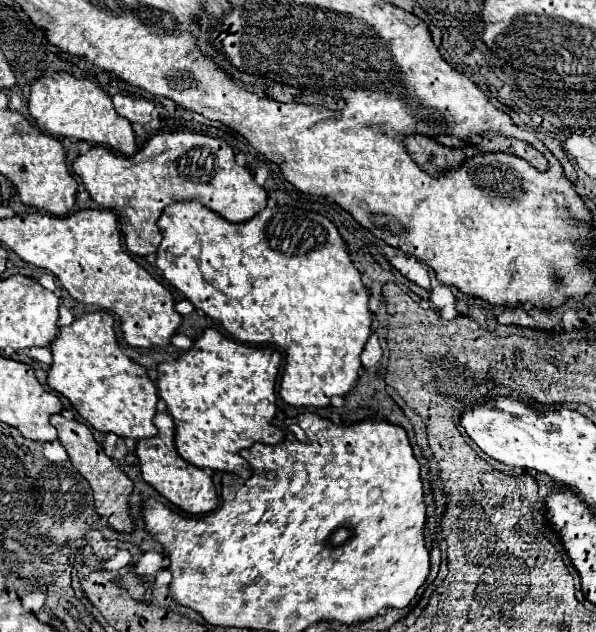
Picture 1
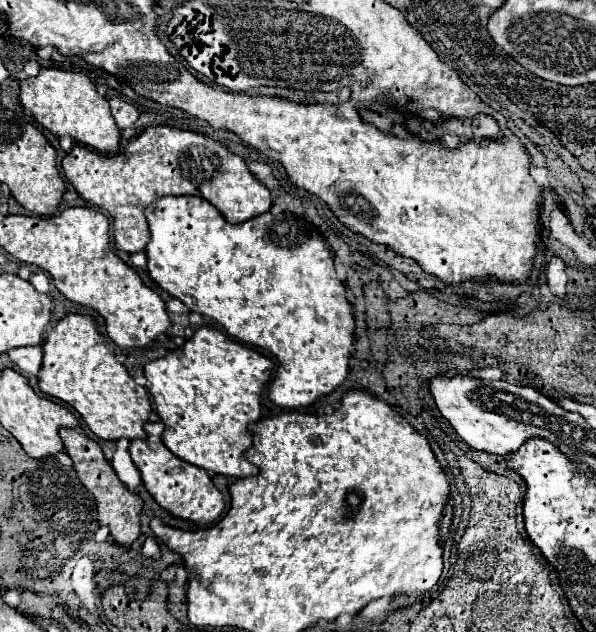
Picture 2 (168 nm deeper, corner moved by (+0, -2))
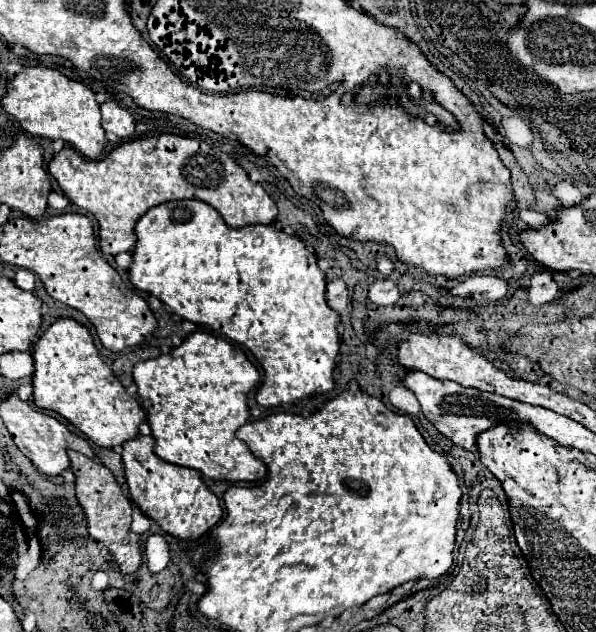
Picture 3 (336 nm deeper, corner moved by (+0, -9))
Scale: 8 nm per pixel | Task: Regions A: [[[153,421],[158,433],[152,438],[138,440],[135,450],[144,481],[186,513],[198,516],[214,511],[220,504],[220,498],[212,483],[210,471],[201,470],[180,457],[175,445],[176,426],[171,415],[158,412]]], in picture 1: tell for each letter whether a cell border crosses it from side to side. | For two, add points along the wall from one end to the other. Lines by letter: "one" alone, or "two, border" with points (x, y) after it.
A: one

